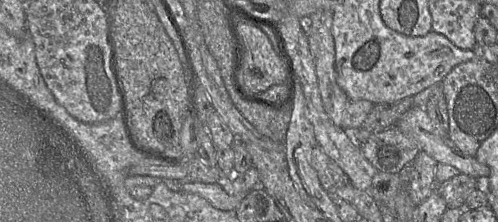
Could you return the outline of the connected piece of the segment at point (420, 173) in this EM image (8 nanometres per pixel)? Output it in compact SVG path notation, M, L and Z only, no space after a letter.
M419 151L412 162L409 179L409 196L411 201L420 205L437 185L435 169L438 162L424 151Z

